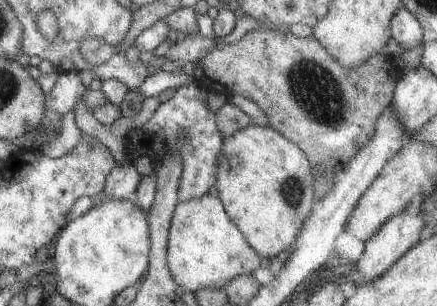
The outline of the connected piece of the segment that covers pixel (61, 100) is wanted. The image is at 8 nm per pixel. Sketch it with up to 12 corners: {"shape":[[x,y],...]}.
{"shape":[[60,72],[44,111],[71,112],[84,88],[78,72]]}

